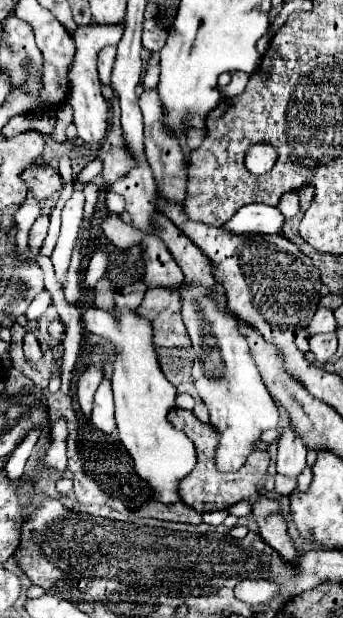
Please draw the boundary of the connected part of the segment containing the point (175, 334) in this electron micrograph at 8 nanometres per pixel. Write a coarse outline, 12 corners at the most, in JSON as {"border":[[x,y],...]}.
{"border":[[147,291],[137,315],[155,347],[191,347],[179,291]]}

